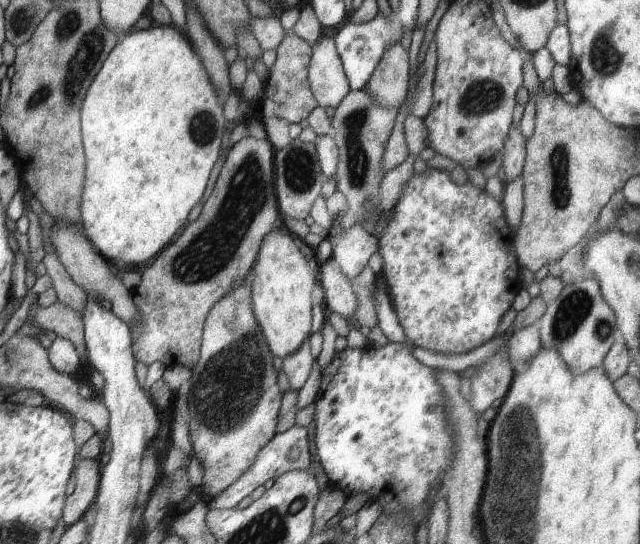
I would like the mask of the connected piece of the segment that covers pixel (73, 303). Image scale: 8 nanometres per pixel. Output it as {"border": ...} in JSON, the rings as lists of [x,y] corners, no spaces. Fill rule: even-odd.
{"border":[[[56,253],[43,255],[41,261],[45,266],[46,275],[52,280],[52,289],[55,291],[58,303],[81,314],[82,317],[89,296],[71,280]]]}

